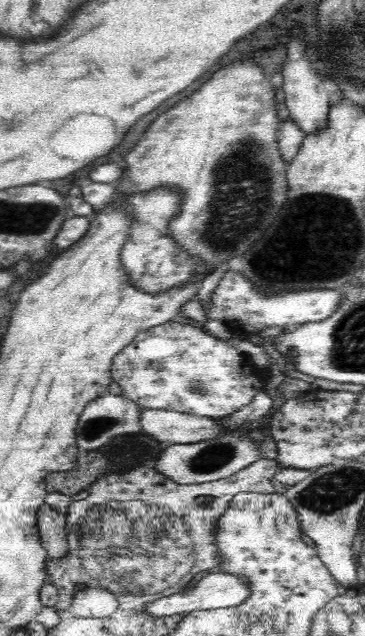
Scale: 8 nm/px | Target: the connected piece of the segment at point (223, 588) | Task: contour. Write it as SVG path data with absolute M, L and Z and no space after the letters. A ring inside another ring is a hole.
M219 571L208 573L191 590L184 590L178 594L170 594L164 598L158 598L150 604L146 604L146 615L152 617L170 616L180 613L190 613L200 610L212 610L218 608L228 608L228 606L238 606L250 596L250 581L246 577Z

